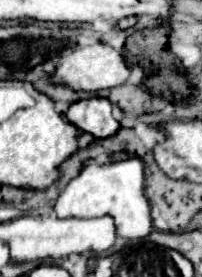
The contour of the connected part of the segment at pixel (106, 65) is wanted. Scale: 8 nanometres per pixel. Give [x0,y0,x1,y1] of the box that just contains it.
[50,43,130,91]

